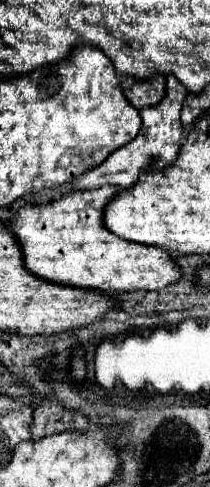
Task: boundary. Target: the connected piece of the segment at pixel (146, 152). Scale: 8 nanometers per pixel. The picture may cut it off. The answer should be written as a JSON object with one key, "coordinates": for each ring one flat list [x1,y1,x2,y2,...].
{"coordinates":[[167,76,167,94,163,98,163,102,159,102,159,106,151,106,147,110,141,110,141,118,143,118,143,126,137,134,137,138,133,142,129,142,127,146,115,150,107,162,95,166,95,170,89,170,87,174,81,174,79,178,73,178,71,186,73,190,85,190,85,188,99,188,99,186,119,186,119,188,129,188,133,186,133,182,137,182,139,174,143,172,143,168,147,168,151,162,157,162,157,168,161,170,163,166,169,166,175,162,177,152,179,152,179,144,181,144,181,106,183,100,187,96,187,88,177,80]]}

